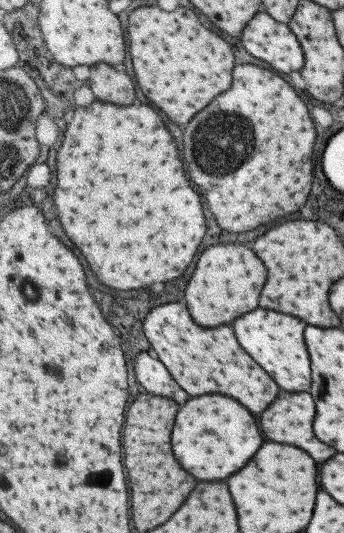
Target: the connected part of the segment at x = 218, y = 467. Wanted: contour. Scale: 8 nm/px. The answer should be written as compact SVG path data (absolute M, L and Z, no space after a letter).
M200 395L188 399L176 413L172 427L172 453L186 473L202 481L224 479L250 460L262 443L254 417L234 399L222 395Z

